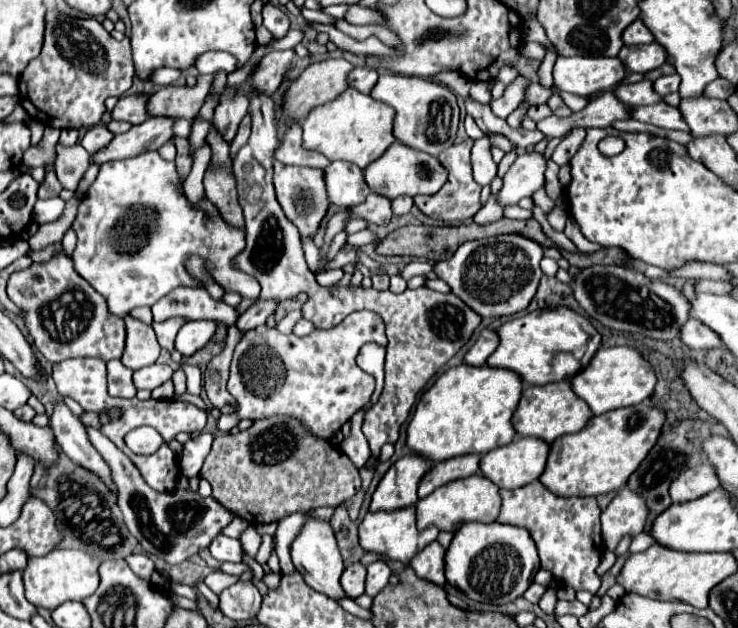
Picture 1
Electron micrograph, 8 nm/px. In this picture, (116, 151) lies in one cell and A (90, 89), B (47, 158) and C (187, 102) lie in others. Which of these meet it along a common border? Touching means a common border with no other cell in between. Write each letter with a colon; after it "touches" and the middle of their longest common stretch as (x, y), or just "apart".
A: apart
B: apart
C: touches (163, 115)

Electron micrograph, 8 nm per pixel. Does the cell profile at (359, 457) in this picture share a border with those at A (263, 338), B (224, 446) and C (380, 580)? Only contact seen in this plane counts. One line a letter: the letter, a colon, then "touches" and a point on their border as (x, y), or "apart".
A: touches (355, 412)
B: touches (349, 457)
C: apart

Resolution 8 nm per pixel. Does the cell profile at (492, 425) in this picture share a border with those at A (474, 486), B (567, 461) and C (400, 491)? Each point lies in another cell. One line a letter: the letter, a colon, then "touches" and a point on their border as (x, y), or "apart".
A: apart
B: apart
C: touches (421, 457)

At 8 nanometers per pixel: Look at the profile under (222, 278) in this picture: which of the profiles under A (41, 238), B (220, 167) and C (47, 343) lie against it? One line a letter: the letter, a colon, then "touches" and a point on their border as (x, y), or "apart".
A: touches (76, 213)
B: touches (221, 214)
C: touches (94, 289)

